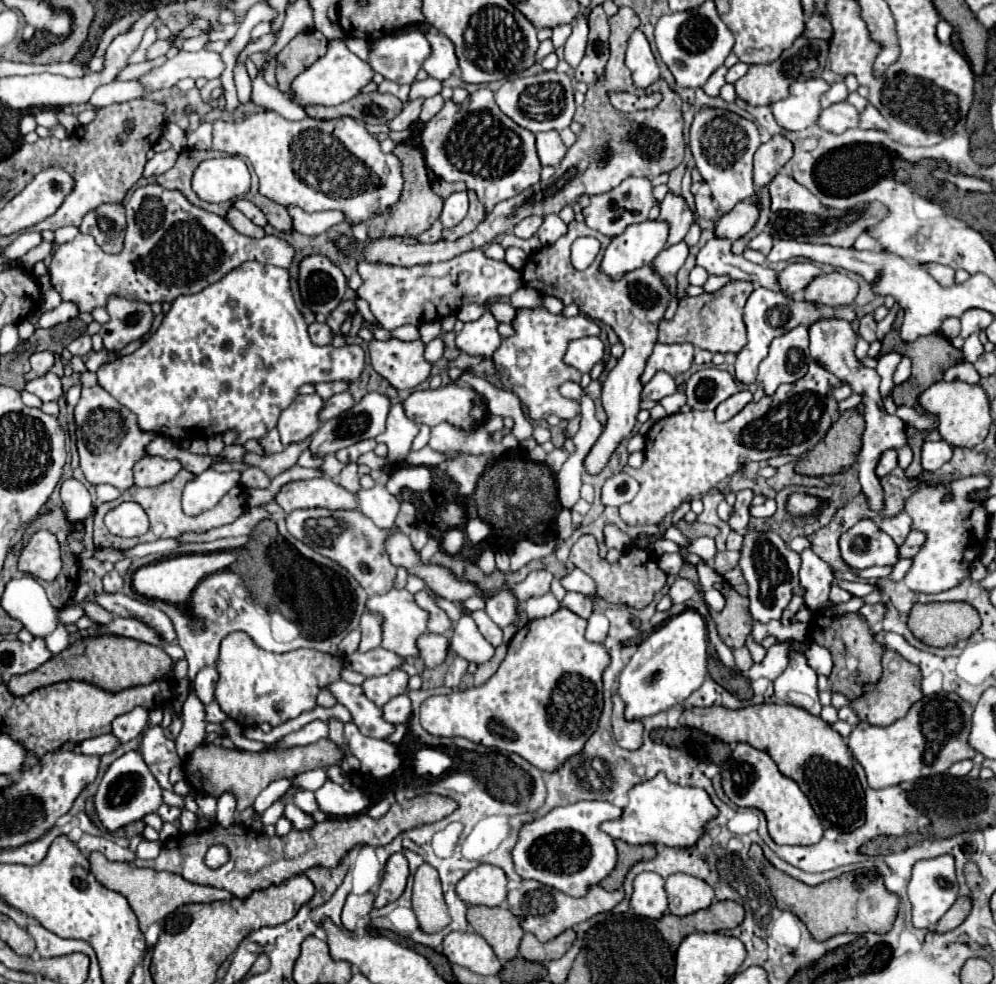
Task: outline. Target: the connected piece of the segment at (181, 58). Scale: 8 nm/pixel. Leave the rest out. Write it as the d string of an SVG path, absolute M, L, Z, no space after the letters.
M199 50L199 52L179 52L175 58L167 60L165 64L149 70L141 78L137 78L145 92L151 94L161 88L171 88L177 84L181 78L207 78L215 80L223 72L223 62L221 56L215 52Z

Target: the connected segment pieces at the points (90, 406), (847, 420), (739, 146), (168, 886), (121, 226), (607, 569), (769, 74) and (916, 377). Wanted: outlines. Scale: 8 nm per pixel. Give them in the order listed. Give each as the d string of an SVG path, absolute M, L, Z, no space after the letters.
M85 372L81 374L81 400L75 406L75 424L77 424L77 450L79 450L79 458L81 458L81 470L85 474L85 478L97 486L97 484L111 484L117 490L125 492L127 488L133 486L133 464L137 460L141 460L145 456L145 446L155 438L155 434L151 432L143 432L137 428L137 420L135 414L131 410L127 410L125 406L121 406L111 394L107 394L99 382L95 372Z
M847 410L839 416L839 420L833 422L833 426L829 428L827 436L805 456L799 458L795 472L803 474L803 476L831 476L831 474L839 474L847 468L851 468L857 460L857 454L861 450L861 436L865 430L865 420L857 410Z
M703 106L691 124L691 154L695 166L703 180L711 186L713 200L721 212L731 210L743 198L751 198L755 194L753 184L753 154L761 146L757 126L723 108Z
M101 852L89 854L89 864L91 864L91 872L99 884L103 884L105 888L119 892L127 898L143 932L152 924L163 923L168 914L183 904L215 902L215 900L231 900L233 898L227 890L185 882L185 878L181 878L177 874L157 872L157 870L149 870L149 868L137 868L129 862L109 862Z
M103 204L89 214L85 214L81 222L81 232L91 234L95 242L109 254L117 254L123 248L125 238L125 214L119 204Z
M581 536L575 542L575 546L571 548L571 562L597 582L597 596L611 604L625 604L631 608L645 608L653 600L653 596L665 586L667 580L667 576L661 570L657 570L657 564L653 562L649 550L637 546L629 548L619 562L609 564L607 560L601 560L593 536Z
M801 36L775 62L753 64L749 68L749 72L735 82L737 96L741 100L745 100L747 104L753 104L753 106L767 106L767 104L773 104L777 100L783 100L789 94L791 82L795 82L795 80L809 80L809 78L819 78L821 76L821 72L825 68L827 52L829 52L829 44L827 42L823 42L823 40L809 40L809 38Z
M901 318L895 320L895 324L893 324L891 332L885 336L883 348L881 348L881 352L879 352L879 356L883 356L883 354L895 350L895 352L899 352L901 356L903 356L903 354L909 356L911 362L913 362L913 374L911 374L911 378L909 378L905 384L893 388L893 402L895 402L897 406L905 404L905 406L913 406L913 408L921 414L926 413L919 402L917 402L919 394L921 394L925 388L929 388L931 384L939 382L939 380L943 378L943 372L945 372L949 366L955 366L955 364L963 362L963 354L961 354L961 350L955 350L943 334L929 334L929 336L917 338L913 344L909 344L909 342L903 344L903 340L899 338L899 326L901 326Z

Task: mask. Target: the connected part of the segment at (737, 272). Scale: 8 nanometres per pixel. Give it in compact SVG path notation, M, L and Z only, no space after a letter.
M709 240L705 248L699 252L697 264L715 276L729 276L731 280L747 280L755 286L759 284L769 290L779 290L777 272L771 268L751 264L743 256L735 256L731 252L731 240Z

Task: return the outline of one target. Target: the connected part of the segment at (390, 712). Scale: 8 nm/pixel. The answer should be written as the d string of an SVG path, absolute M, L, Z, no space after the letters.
M399 694L383 706L383 718L391 724L405 724L409 722L409 716L411 716L411 702L407 694Z

